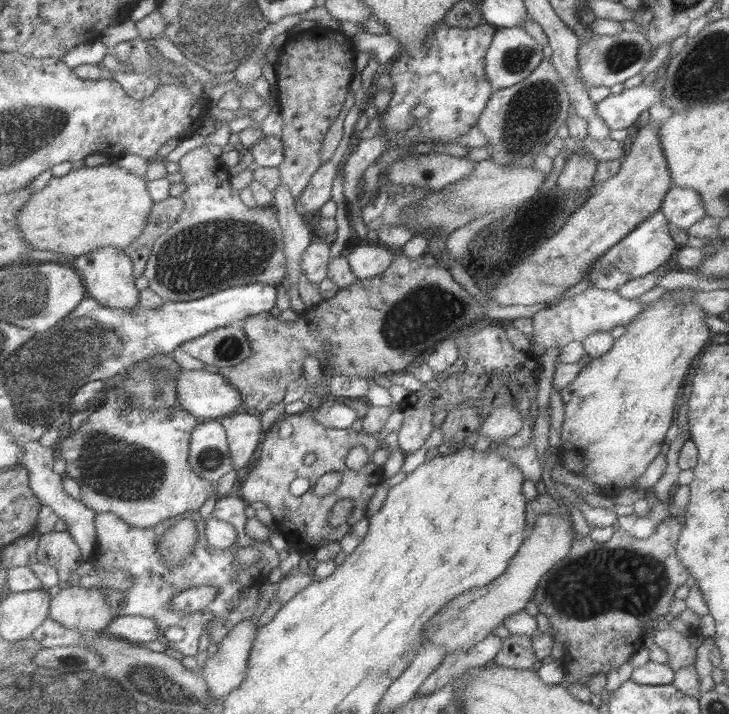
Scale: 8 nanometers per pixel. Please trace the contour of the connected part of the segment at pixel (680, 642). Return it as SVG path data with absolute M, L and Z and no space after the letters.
M673 629L654 630L653 642L666 652L666 660L673 672L689 663L694 663L696 649L691 648L688 634L681 634Z

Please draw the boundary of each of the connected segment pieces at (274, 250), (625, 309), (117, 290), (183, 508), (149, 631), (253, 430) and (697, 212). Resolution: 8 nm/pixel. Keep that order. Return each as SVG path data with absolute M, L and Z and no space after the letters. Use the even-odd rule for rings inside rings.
M205 145L189 151L189 153L179 160L178 164L178 172L181 174L181 182L185 184L185 191L180 197L184 198L186 206L185 210L181 212L181 216L179 216L177 222L165 232L165 234L162 234L155 243L144 274L148 279L149 288L161 295L166 301L187 302L203 298L205 295L215 294L221 290L227 290L231 287L243 286L256 282L277 286L279 284L285 285L287 275L289 274L289 272L287 272L287 256L285 256L285 232L283 232L283 228L281 228L281 220L279 220L277 209L273 206L258 208L247 206L240 196L240 191L231 186L232 175L229 173L229 166L226 166L225 162L221 161L221 158L219 158L217 153L213 154L213 149L211 150Z
M591 286L587 287L581 293L576 294L569 299L563 299L562 301L553 302L552 304L550 304L550 306L546 306L544 309L540 309L531 317L531 321L533 321L533 330L531 330L531 339L530 339L531 346L534 347L535 350L538 350L538 351L546 350L546 348L549 348L551 346L556 346L559 352L561 352L561 348L563 348L563 345L567 344L569 341L575 341L577 342L577 344L581 344L582 340L586 336L589 336L591 333L595 331L610 331L615 326L627 326L627 323L629 323L629 321L631 321L631 319L633 319L633 317L635 317L637 313L641 313L641 311L643 311L643 309L645 309L647 305L651 305L653 303L655 303L655 301L649 302L649 304L641 304L641 302L639 302L637 298L631 299L631 300L627 300L627 298L621 298L621 296L619 296L619 294L617 294L616 291L598 289L598 288L591 287Z
M107 246L107 248L95 250L77 257L71 266L75 266L84 275L84 281L88 287L88 295L96 298L105 306L121 310L133 310L139 305L139 300L142 300L144 290L137 288L132 258L123 248Z
M108 388L104 400L90 414L87 422L83 422L74 433L69 433L68 430L65 430L66 432L62 437L63 441L57 445L58 458L63 458L67 463L67 475L70 478L77 480L81 486L81 495L79 498L97 513L117 514L119 518L123 518L123 520L129 522L131 526L137 526L139 528L153 528L155 525L165 520L169 520L171 517L193 515L195 512L198 512L199 508L201 508L205 502L207 502L207 498L211 498L213 494L217 494L216 484L200 478L200 476L193 471L190 464L190 447L193 432L197 429L197 426L200 426L203 420L183 409L167 412L158 411L155 413L151 413L149 410L135 409L129 403L129 399L124 392L125 390L121 388Z
M123 615L115 618L103 633L119 638L125 638L136 644L157 640L157 621L139 615Z
M241 412L220 419L225 426L230 441L230 450L235 469L241 470L253 462L255 452L259 450L268 431L263 432L260 416Z
M673 183L669 186L659 210L665 215L669 225L672 224L685 231L691 224L705 217L701 196L698 196L695 190L681 188Z

